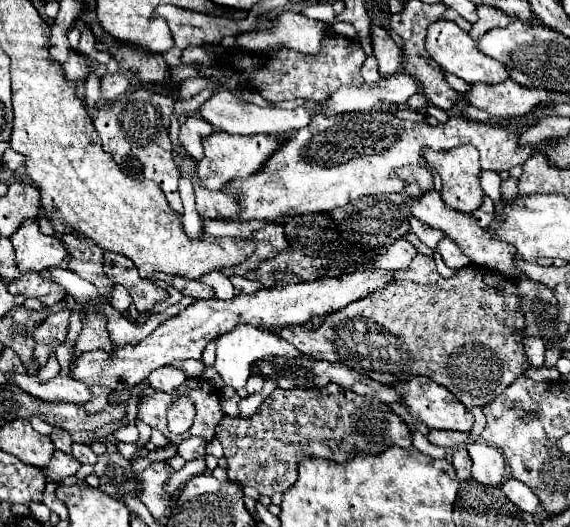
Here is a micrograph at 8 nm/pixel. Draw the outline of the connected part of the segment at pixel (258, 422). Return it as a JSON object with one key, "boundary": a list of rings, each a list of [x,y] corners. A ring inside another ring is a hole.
{"boundary":[[[327,384],[325,388],[277,388],[253,416],[223,416],[215,438],[223,444],[229,462],[227,476],[243,488],[257,488],[263,496],[291,488],[298,478],[298,464],[307,456],[347,462],[357,454],[381,454],[389,446],[411,446],[407,422],[389,404],[373,396],[359,396],[337,384]]]}

